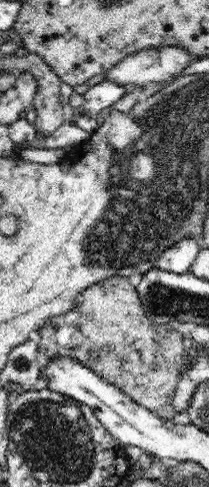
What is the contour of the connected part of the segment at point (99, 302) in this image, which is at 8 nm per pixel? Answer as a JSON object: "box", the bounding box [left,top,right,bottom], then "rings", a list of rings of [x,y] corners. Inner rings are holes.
{"box":[40,276,188,420],"rings":[[[114,276],[85,287],[74,299],[74,308],[56,318],[60,328],[40,328],[40,354],[70,357],[90,368],[127,394],[134,402],[159,418],[171,420],[177,415],[172,406],[174,390],[188,362],[184,357],[182,334],[166,329],[148,318],[139,299],[139,291],[126,277]]]}

